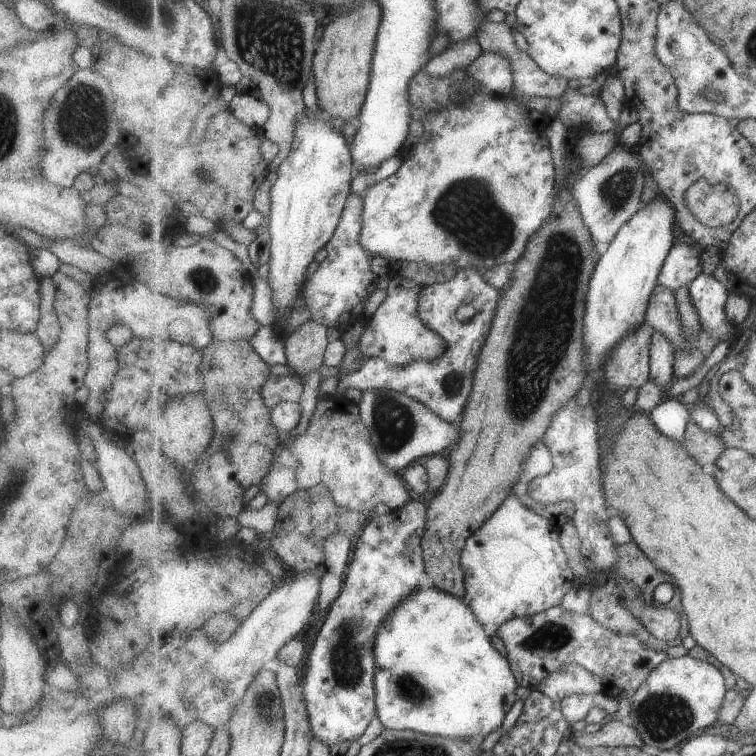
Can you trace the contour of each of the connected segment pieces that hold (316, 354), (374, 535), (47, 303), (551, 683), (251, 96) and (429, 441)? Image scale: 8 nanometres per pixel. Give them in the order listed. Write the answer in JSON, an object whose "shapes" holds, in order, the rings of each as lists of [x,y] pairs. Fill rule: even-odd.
{"shapes":[[[[313,320],[285,337],[288,366],[302,376],[320,370],[330,346],[327,327]]],[[[414,497],[407,506],[391,511],[388,515],[370,514],[369,521],[355,539],[352,560],[348,566],[348,575],[341,596],[325,613],[325,624],[319,632],[319,638],[310,650],[307,664],[307,674],[304,681],[304,694],[307,698],[309,722],[314,737],[325,746],[350,743],[359,740],[369,724],[377,717],[375,672],[375,640],[378,639],[378,630],[387,616],[411,594],[423,588],[434,586],[431,575],[427,572],[426,560],[423,554],[423,538],[427,528],[428,506],[421,504]]],[[[39,277],[39,320],[35,336],[47,352],[59,336],[59,322],[53,308],[54,284],[51,277]]],[[[571,664],[561,670],[548,675],[546,680],[536,687],[553,700],[561,702],[574,694],[599,694],[606,690],[603,678],[595,672],[589,672],[587,668],[579,664]]],[[[259,88],[251,92],[239,92],[229,103],[229,110],[243,122],[253,127],[264,127],[271,118],[271,108],[263,100]]],[[[363,390],[358,404],[363,422],[371,432],[371,440],[378,449],[383,464],[403,473],[415,460],[425,456],[449,455],[449,448],[461,440],[461,422],[447,422],[426,404],[393,390]]]]}

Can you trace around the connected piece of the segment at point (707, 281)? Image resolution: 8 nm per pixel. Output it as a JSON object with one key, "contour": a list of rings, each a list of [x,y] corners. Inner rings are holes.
{"contour":[[[701,273],[689,286],[691,300],[698,308],[702,331],[709,332],[719,342],[728,342],[732,322],[726,313],[731,293],[729,285],[719,282],[712,274]]]}

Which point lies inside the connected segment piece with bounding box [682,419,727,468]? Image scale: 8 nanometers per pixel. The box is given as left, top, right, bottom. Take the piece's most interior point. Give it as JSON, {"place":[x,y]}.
{"place":[707,447]}

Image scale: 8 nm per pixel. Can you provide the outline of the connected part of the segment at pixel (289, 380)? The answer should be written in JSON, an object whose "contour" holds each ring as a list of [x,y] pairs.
{"contour":[[[271,375],[263,386],[261,396],[266,400],[269,408],[275,408],[282,402],[301,402],[303,392],[305,392],[305,386],[296,377]]]}

